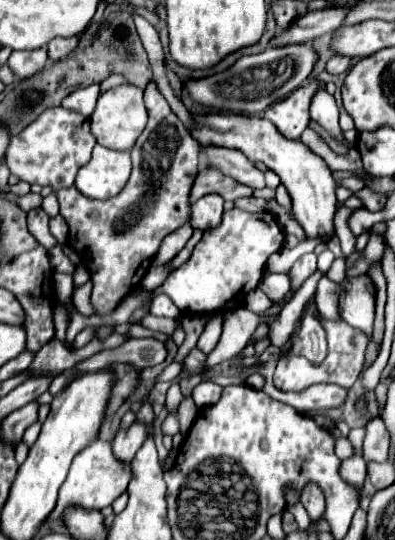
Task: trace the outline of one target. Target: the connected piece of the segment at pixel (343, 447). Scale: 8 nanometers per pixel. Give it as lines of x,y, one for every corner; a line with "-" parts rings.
339,437
337,439
337,445
335,445
335,453
337,453
337,457
343,461
343,459
349,459
351,455
353,455
353,445
349,443
349,439
347,437

